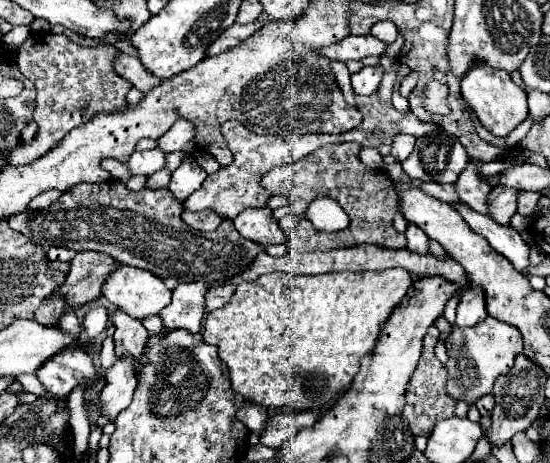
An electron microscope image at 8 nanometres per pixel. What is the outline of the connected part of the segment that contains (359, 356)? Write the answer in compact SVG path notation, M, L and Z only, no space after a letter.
M387 268L381 272L331 272L317 276L293 276L285 272L263 274L253 282L237 284L231 300L207 314L203 340L219 348L219 358L231 374L231 386L245 402L291 412L321 410L351 386L361 360L375 350L381 326L395 306L403 302L411 284L411 274L405 272L405 268Z

